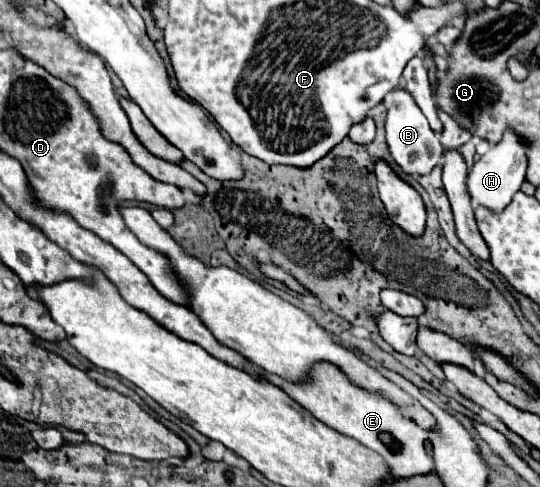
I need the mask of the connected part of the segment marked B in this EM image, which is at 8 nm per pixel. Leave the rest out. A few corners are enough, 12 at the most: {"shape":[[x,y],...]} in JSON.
{"shape":[[393,90],[385,120],[397,166],[423,176],[439,164],[429,130],[407,90]]}

